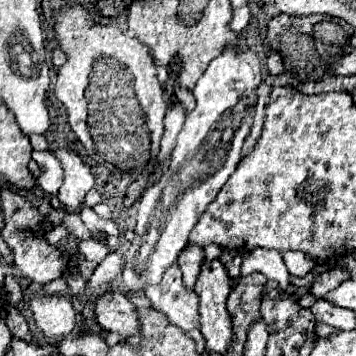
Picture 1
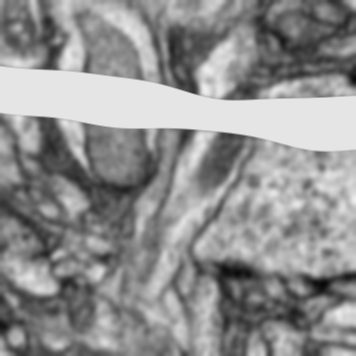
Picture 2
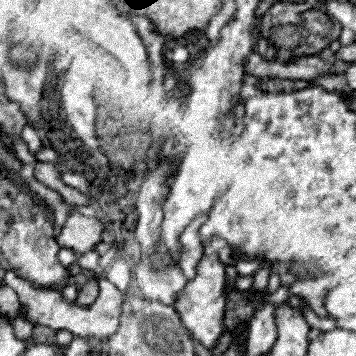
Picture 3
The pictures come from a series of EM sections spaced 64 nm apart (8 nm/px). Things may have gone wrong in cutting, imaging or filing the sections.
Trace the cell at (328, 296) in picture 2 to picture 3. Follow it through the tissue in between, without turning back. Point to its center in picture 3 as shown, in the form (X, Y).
(314, 289)

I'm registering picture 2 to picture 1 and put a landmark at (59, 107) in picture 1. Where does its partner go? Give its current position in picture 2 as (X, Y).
(58, 131)

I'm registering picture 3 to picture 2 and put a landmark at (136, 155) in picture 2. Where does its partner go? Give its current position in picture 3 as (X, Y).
(144, 136)

